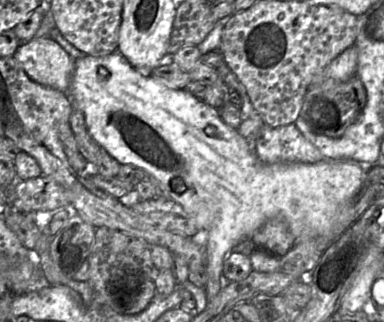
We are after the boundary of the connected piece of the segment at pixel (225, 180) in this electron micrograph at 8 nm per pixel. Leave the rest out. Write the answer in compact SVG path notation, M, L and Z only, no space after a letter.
M117 51L106 56L84 55L76 59L68 96L83 112L88 133L110 156L116 159L120 164L139 167L153 176L160 183L164 195L180 204L186 212L196 219L199 228L208 233L208 240L205 245L205 265L208 275L205 292L208 302L216 297L225 284L223 267L227 256L244 240L250 240L252 235L269 219L275 217L283 218L287 222L291 233L295 236L296 241L313 237L333 237L334 240L358 219L355 210L355 200L366 182L366 169L361 164L353 160L328 159L323 159L314 163L264 163L255 154L253 142L242 137L237 129L228 126L220 118L216 109L209 106L203 100L193 96L185 89L169 88L153 76L145 76L139 73L121 54L118 54Z

